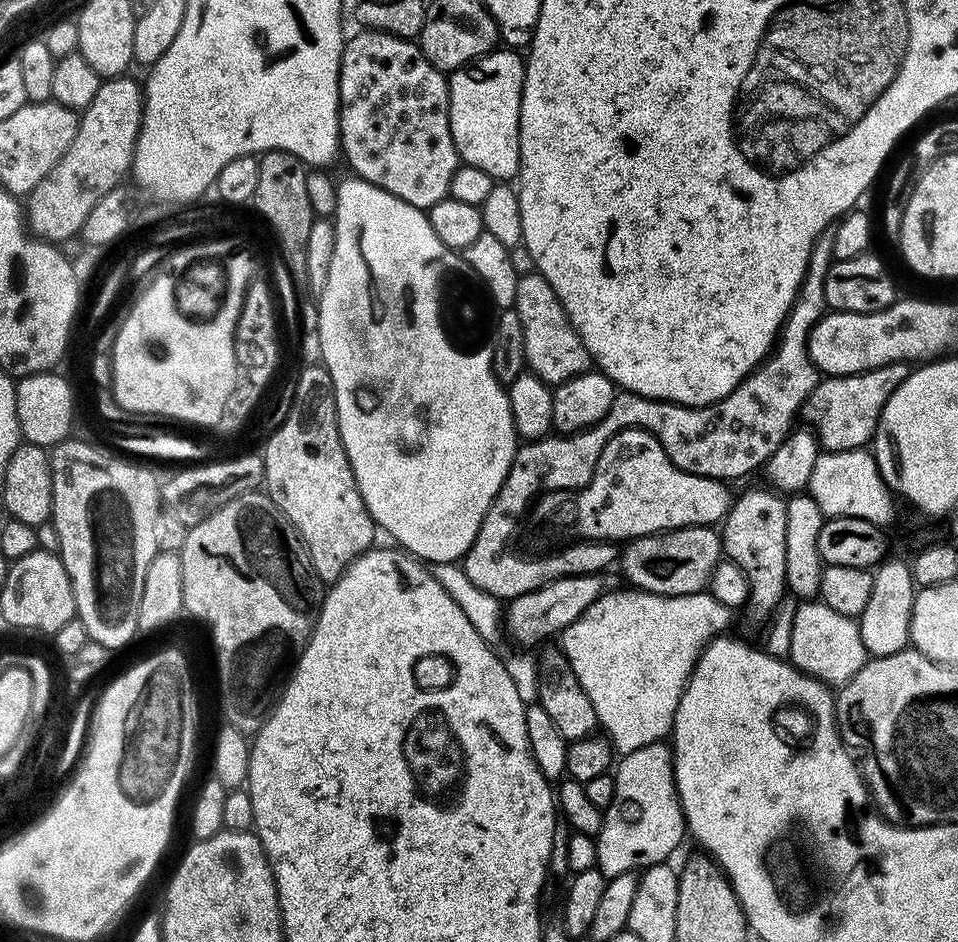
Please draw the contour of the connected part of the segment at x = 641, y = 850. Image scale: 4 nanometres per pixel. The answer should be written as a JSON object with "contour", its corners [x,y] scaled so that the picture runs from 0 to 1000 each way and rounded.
{"contour":[[[690,788],[688,790],[680,790],[678,792],[670,792],[670,796],[662,796],[661,798],[650,799],[651,807],[642,812],[641,823],[643,826],[643,833],[641,834],[641,851],[636,858],[629,859],[630,872],[628,873],[628,881],[625,887],[621,889],[622,894],[622,916],[625,925],[632,931],[638,932],[654,926],[657,928],[663,927],[665,924],[677,921],[680,917],[691,917],[698,912],[697,908],[709,898],[713,892],[716,892],[716,876],[714,874],[714,862],[710,858],[710,845],[706,842],[706,827],[704,826],[704,813],[701,812],[701,795],[696,789]]]}

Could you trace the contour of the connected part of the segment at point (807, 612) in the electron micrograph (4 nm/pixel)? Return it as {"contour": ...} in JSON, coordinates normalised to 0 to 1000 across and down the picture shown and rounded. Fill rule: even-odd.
{"contour":[[[839,637],[832,642],[823,693],[828,708],[871,730],[888,723],[906,702],[897,661],[890,655],[867,648],[857,637]]]}

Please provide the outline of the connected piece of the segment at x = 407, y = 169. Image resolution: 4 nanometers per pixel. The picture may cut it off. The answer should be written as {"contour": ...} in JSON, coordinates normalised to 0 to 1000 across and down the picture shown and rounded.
{"contour":[[[373,33],[373,38],[364,37],[359,45],[359,56],[355,67],[355,82],[353,83],[353,100],[355,101],[355,159],[357,170],[368,178],[375,190],[386,193],[403,206],[411,206],[420,214],[439,223],[452,221],[457,214],[469,211],[470,189],[474,189],[476,179],[482,171],[474,155],[474,146],[470,142],[470,121],[468,120],[468,87],[465,77],[458,76],[441,57],[437,46],[421,42],[411,36],[402,34]]]}

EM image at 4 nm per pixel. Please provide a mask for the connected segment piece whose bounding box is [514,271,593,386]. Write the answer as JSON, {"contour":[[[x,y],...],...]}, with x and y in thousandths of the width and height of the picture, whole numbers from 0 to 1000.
{"contour":[[[554,289],[543,295],[537,326],[545,342],[550,394],[566,401],[566,406],[579,410],[619,390],[618,377],[594,342],[591,329],[587,329],[587,321],[582,321],[578,304],[574,304],[574,299],[570,299],[570,295],[566,295],[563,289]]]}

